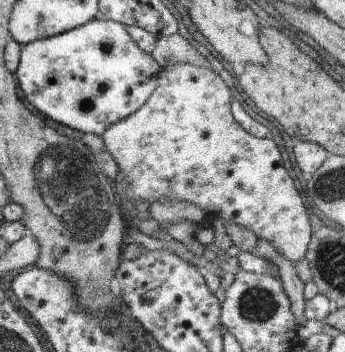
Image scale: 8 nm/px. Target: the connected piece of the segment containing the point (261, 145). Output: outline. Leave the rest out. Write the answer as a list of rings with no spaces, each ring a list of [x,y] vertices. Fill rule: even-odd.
[[[173,63],[166,68],[161,69],[160,74],[160,87],[156,88],[155,94],[151,96],[147,103],[143,107],[139,108],[137,112],[133,112],[127,119],[121,120],[120,123],[115,123],[108,131],[102,136],[103,144],[107,151],[111,153],[111,156],[116,160],[116,165],[119,167],[119,172],[123,174],[123,178],[127,180],[127,190],[125,190],[125,198],[129,198],[133,204],[137,202],[167,202],[167,200],[183,200],[183,202],[189,202],[189,204],[195,204],[199,206],[203,212],[205,210],[207,224],[211,224],[214,219],[219,219],[221,222],[235,222],[239,226],[245,226],[249,230],[255,232],[257,238],[263,238],[267,240],[283,258],[291,260],[291,262],[297,263],[299,260],[303,260],[308,254],[309,240],[312,240],[311,234],[311,222],[309,222],[309,216],[307,216],[307,210],[305,210],[305,204],[303,204],[303,198],[301,194],[297,194],[295,190],[295,184],[293,180],[289,178],[287,170],[283,168],[281,164],[281,158],[279,158],[279,148],[275,146],[273,139],[260,139],[249,133],[229,112],[229,102],[231,102],[231,90],[227,88],[227,84],[221,80],[221,76],[217,76],[212,68],[201,68],[197,64],[185,63]]]

